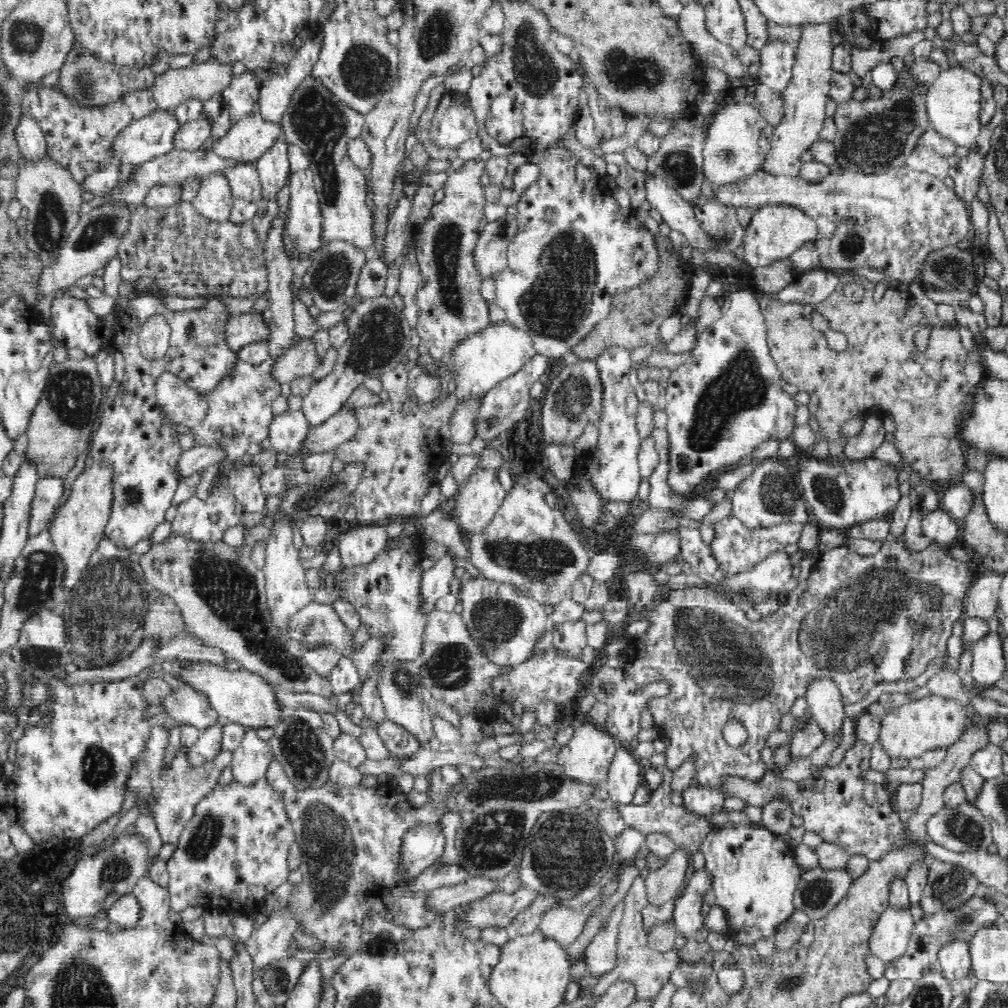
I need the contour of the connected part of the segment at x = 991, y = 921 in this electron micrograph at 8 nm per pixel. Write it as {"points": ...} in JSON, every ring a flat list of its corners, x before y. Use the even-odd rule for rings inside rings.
{"points":[[978,884,978,892,972,900,966,904,958,906,952,912,938,912,938,914,925,914,918,922,915,922,911,939,909,940,907,951,902,957,894,962,886,963,885,977,889,980,918,980,922,978,925,970,938,967,937,952,944,943,952,941,966,941,979,929,990,927,1002,922,998,906,994,901,986,897,986,893,992,892,993,889,984,884]]}

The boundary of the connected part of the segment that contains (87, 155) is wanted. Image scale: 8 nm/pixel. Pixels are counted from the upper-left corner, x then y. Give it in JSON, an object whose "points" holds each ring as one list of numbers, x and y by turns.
{"points":[[31,84,23,91,21,100,23,111,34,117,45,135,47,151,50,157,62,163,62,167,72,173,74,179,82,184,87,176,99,171,103,164,112,162,114,156,110,144,118,132,132,121,144,118,158,109,150,90,125,93,118,102,100,106,100,108,83,108,73,100,67,100,59,94,57,88]]}

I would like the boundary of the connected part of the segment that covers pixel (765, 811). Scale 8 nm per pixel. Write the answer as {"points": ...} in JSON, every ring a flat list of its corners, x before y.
{"points":[[784,795,772,797,762,808,761,825,770,829,770,831,785,835,792,828,792,803]]}

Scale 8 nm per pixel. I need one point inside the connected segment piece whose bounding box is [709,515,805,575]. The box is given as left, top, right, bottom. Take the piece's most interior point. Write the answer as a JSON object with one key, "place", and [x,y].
{"place":[737,548]}

